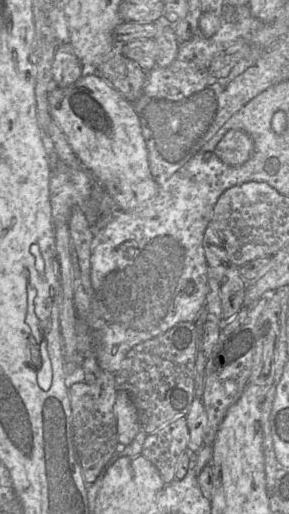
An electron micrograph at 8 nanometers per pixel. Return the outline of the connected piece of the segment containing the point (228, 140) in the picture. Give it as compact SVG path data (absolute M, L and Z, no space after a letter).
M229 130L215 148L215 154L229 166L239 166L247 162L253 155L252 138L241 130Z

